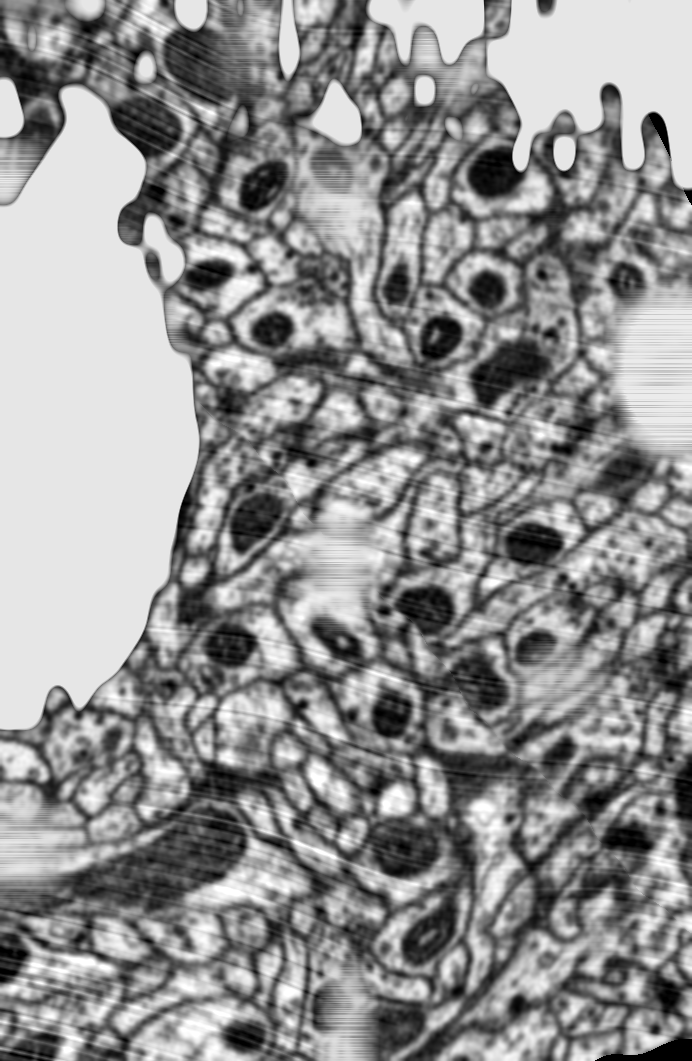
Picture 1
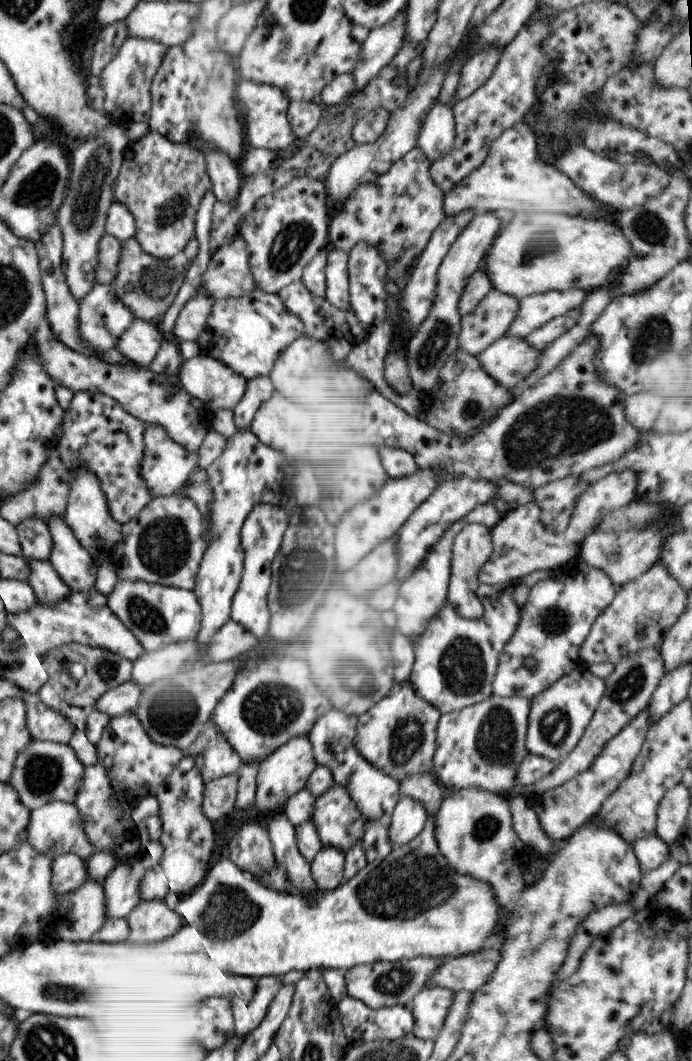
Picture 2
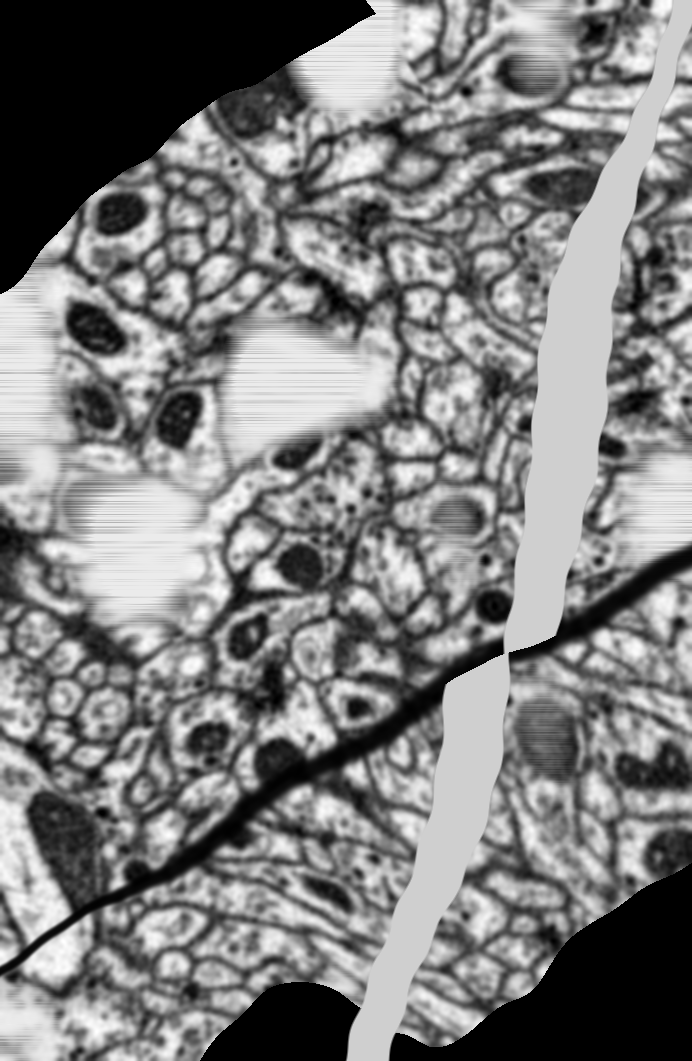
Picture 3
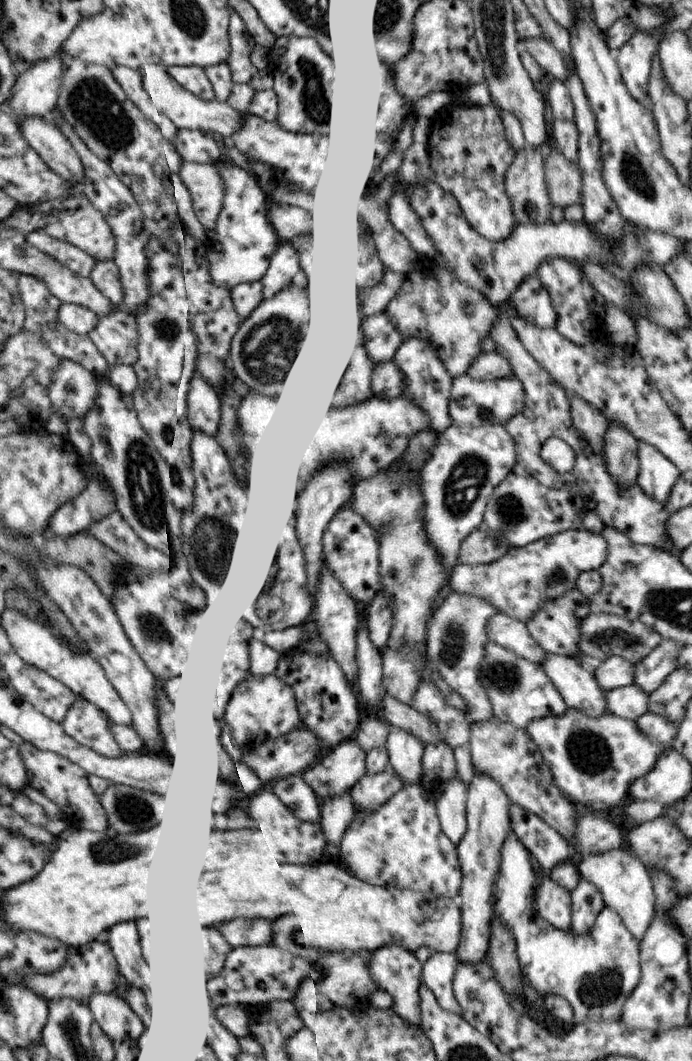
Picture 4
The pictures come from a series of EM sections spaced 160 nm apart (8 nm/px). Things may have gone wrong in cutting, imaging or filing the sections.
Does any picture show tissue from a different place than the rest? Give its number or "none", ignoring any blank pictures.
none

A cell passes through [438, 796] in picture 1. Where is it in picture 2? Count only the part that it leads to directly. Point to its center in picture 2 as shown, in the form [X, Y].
[424, 787]

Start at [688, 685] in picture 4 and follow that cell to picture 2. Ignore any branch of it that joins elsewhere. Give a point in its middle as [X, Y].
[43, 773]

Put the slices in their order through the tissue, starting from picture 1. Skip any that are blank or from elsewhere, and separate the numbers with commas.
1, 2, 3, 4

